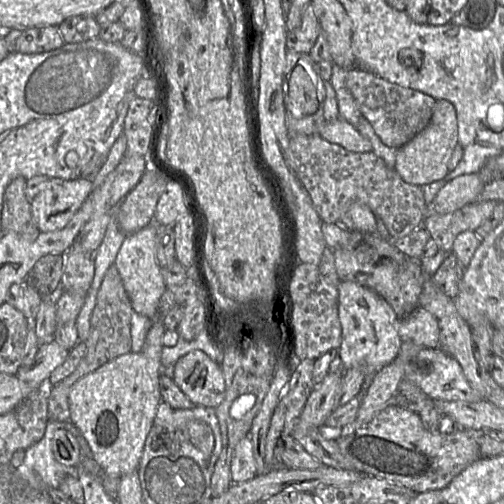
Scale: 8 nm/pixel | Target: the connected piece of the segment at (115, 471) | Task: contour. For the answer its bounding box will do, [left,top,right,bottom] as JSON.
[69,322,165,477]

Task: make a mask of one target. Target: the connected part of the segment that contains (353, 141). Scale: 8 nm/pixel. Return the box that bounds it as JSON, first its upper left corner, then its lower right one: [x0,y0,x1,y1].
[319,117,372,152]

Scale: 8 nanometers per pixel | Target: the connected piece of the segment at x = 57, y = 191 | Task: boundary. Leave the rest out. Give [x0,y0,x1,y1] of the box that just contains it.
[31,177,93,232]

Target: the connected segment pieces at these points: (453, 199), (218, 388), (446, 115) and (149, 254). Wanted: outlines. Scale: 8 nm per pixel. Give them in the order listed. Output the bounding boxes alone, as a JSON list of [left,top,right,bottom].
[[428,173,485,214],[171,350,224,408],[393,99,458,186],[114,222,166,318]]

